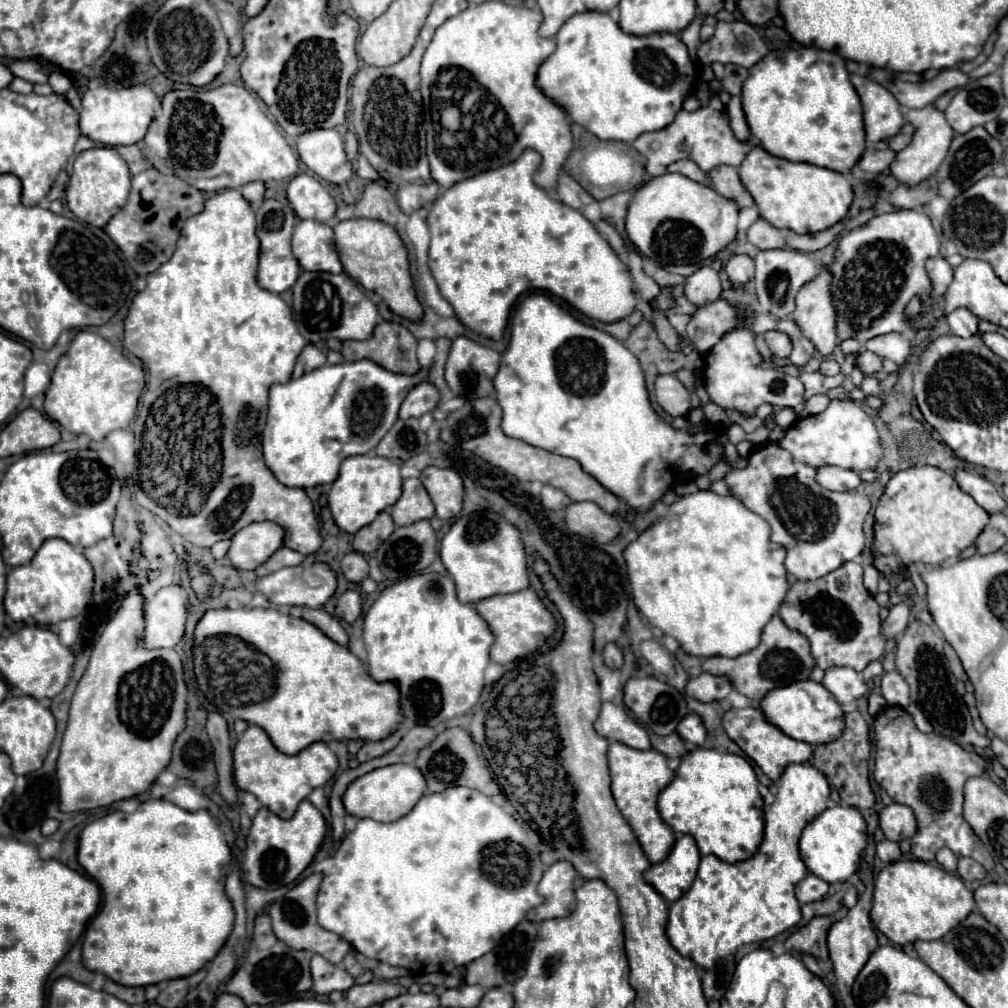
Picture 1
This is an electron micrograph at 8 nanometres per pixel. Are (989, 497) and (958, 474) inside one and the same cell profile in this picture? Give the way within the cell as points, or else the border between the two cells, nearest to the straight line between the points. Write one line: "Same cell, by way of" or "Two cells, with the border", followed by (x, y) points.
Same cell, by way of (986, 498)

